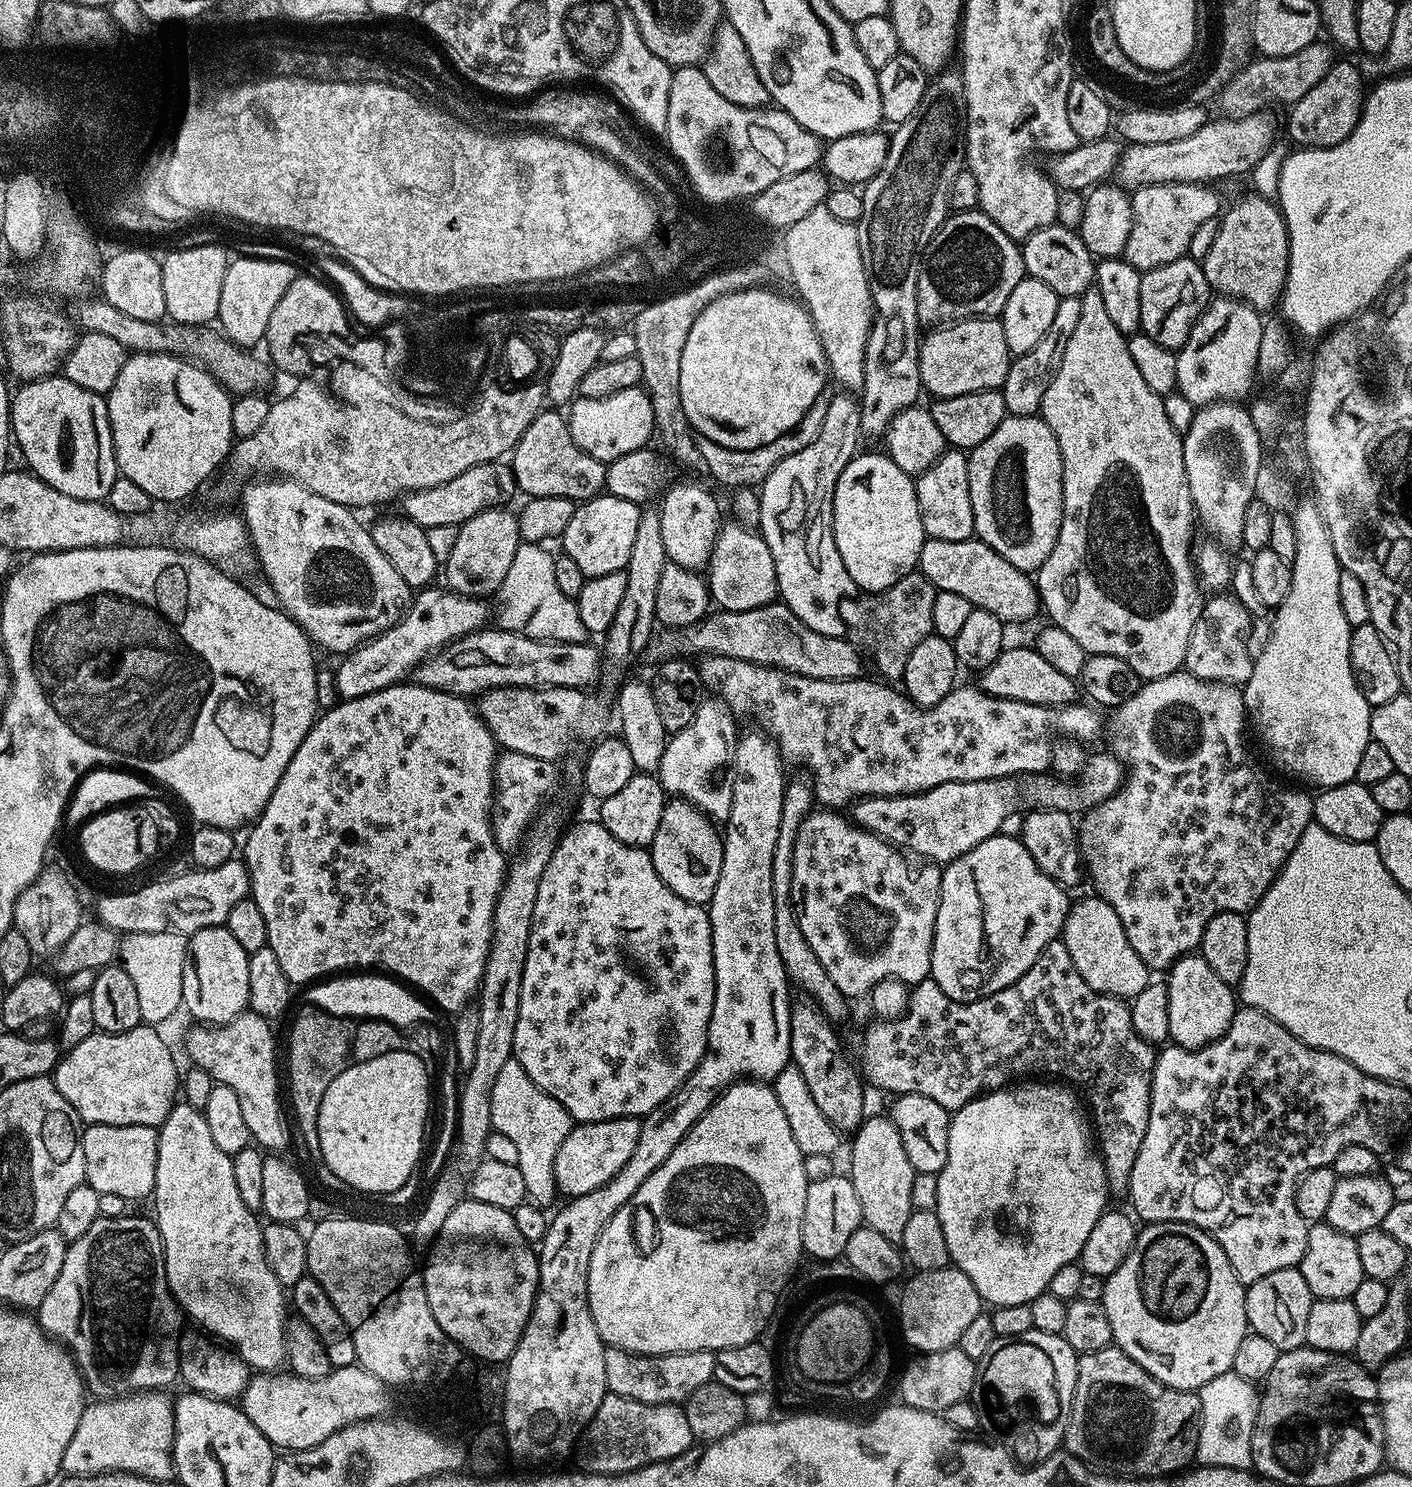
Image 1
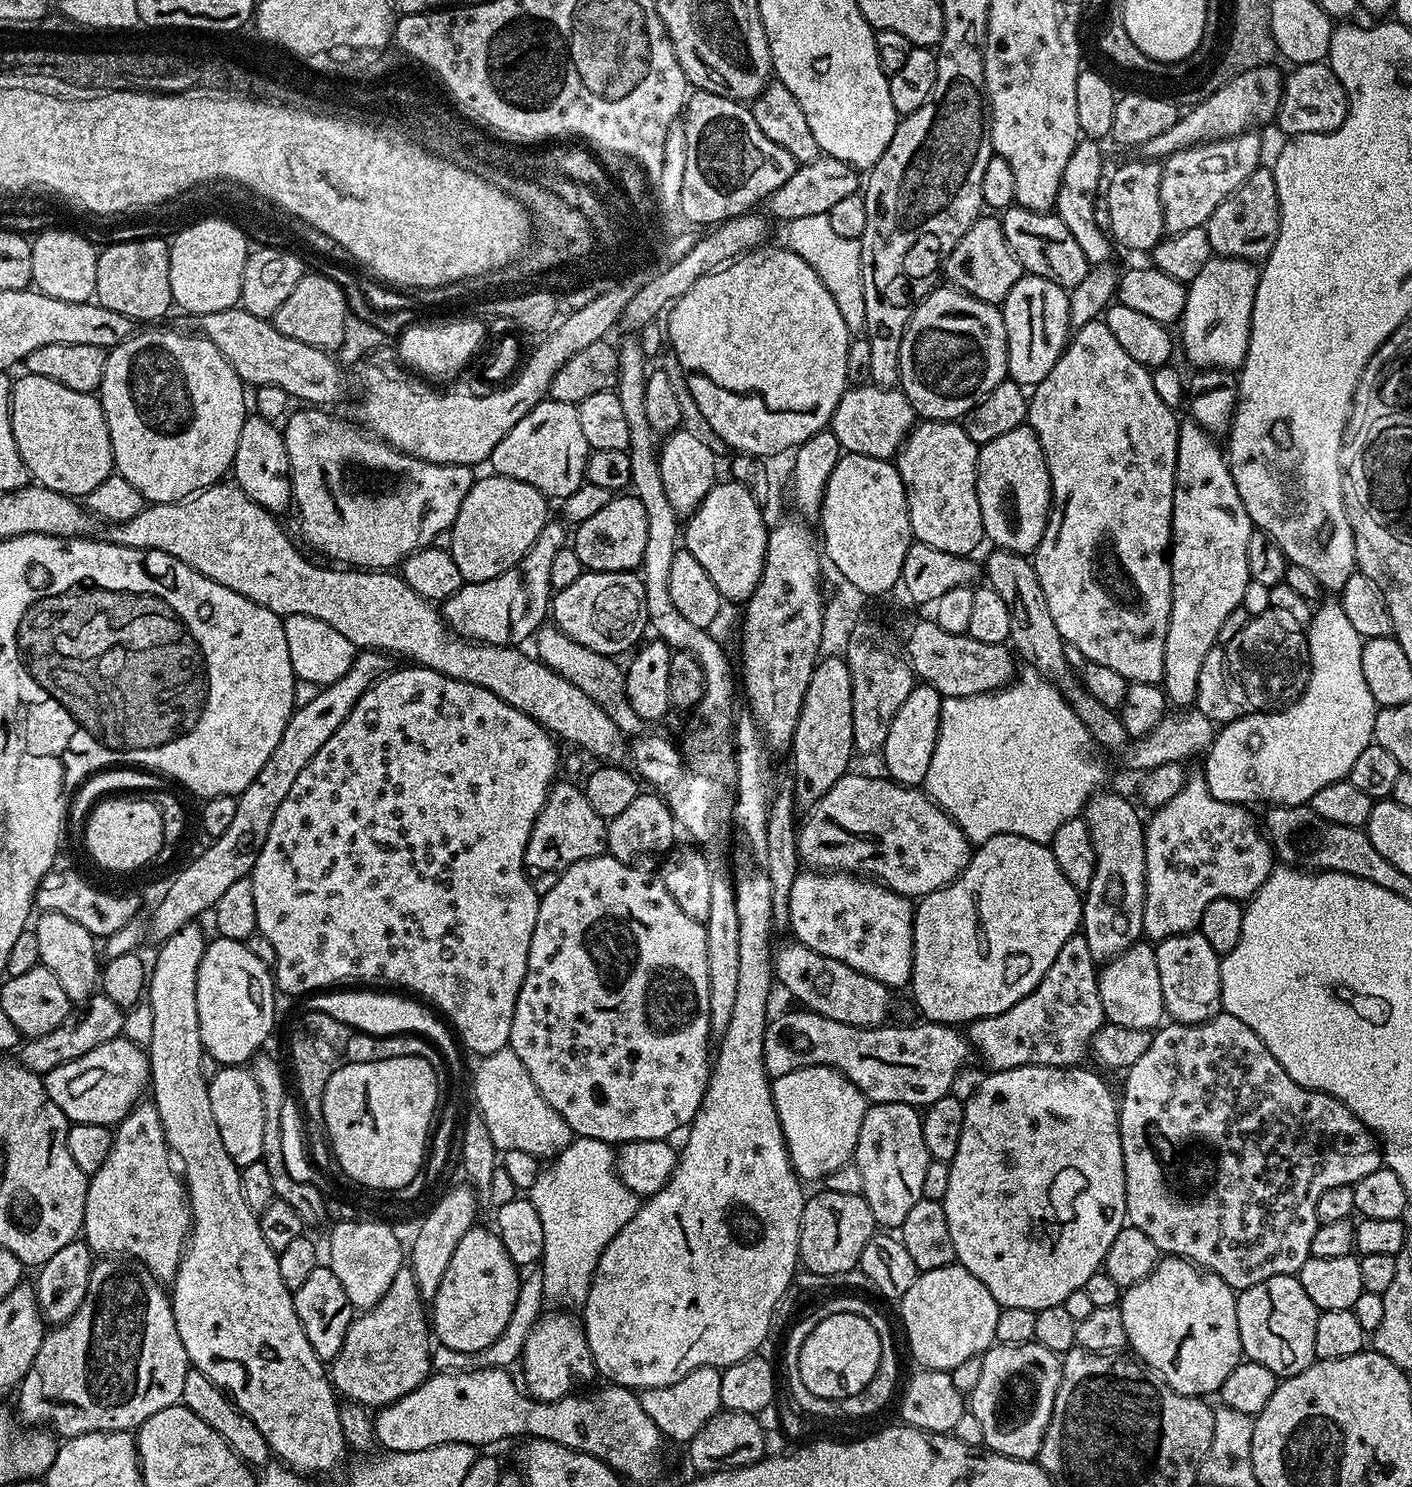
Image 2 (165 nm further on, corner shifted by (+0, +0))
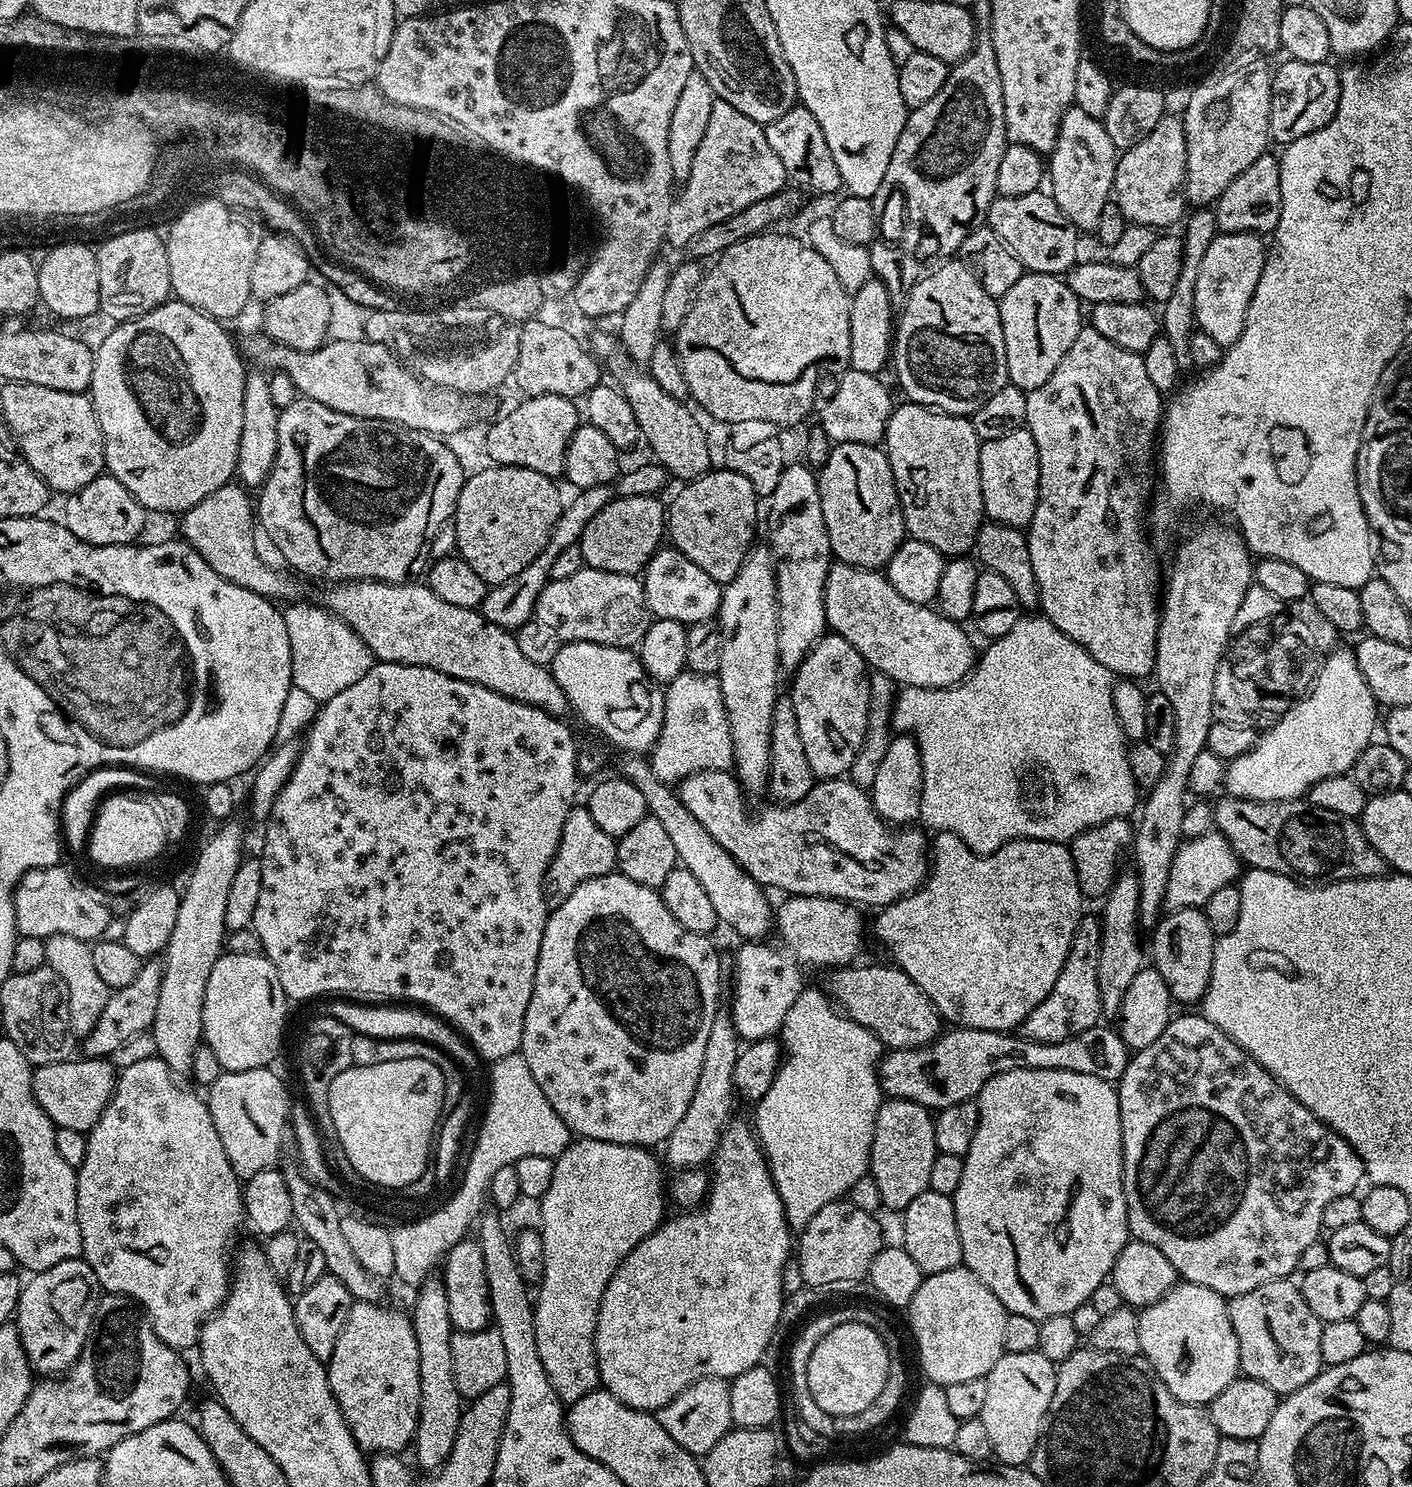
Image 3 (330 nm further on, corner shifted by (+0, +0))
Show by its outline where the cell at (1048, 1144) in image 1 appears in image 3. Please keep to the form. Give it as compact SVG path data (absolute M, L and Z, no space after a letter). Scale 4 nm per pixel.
M1019 1068L998 1074L982 1086L978 1097L980 1117L978 1130L974 1130L974 1142L964 1156L962 1183L953 1194L954 1214L958 1218L958 1238L962 1242L962 1264L973 1272L1002 1302L1002 1306L1014 1314L1026 1314L1035 1320L1047 1316L1066 1316L1080 1304L1092 1299L1094 1290L1109 1279L1116 1255L1130 1239L1128 1211L1124 1201L1124 1173L1120 1155L1120 1097L1111 1083L1090 1074L1078 1074L1070 1070L1034 1070Z

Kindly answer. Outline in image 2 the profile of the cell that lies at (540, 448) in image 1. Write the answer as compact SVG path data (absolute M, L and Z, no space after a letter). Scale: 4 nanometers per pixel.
M551 398L541 400L498 446L490 457L491 471L498 476L515 478L534 486L545 497L563 498L578 492L586 484L590 449L578 423L575 404L558 402Z

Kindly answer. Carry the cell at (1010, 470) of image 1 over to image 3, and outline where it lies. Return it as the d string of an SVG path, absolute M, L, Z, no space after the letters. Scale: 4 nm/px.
M1027 427L1014 430L1014 434L1005 434L1002 438L981 443L980 485L985 517L1021 530L1027 529L1034 518L1040 489L1038 446Z

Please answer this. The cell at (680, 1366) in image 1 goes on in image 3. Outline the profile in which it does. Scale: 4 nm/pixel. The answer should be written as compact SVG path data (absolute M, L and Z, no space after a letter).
M723 1376L702 1378L662 1406L655 1418L678 1446L694 1457L703 1458L734 1427L730 1418L730 1383Z

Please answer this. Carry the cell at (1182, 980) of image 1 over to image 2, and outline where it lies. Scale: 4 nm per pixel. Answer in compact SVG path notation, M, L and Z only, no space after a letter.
M1199 931L1172 936L1155 945L1158 974L1162 978L1162 998L1165 1013L1178 1024L1205 1024L1220 1015L1220 962L1210 942Z

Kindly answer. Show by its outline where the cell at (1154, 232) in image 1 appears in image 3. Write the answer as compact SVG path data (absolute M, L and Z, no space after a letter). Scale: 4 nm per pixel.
M1253 58L1246 66L1238 66L1229 73L1216 72L1209 80L1204 80L1188 96L1188 105L1182 111L1184 132L1188 135L1187 176L1184 178L1184 195L1187 203L1198 206L1219 200L1222 190L1246 170L1259 156L1269 151L1270 102L1272 101L1272 73L1264 58Z

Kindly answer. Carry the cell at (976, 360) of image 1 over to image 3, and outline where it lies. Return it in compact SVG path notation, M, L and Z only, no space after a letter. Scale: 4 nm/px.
M948 258L943 262L937 263L932 273L921 275L916 283L907 289L906 297L908 301L904 304L904 313L899 313L898 319L894 324L894 347L891 349L891 359L896 359L896 376L900 379L900 388L905 392L907 399L913 404L923 404L929 408L935 408L942 412L949 412L951 416L971 417L973 412L990 398L990 394L995 394L997 390L1002 390L1008 382L1008 367L1006 366L1006 342L1002 334L1002 322L1000 321L1000 306L997 297L986 294L986 290L974 278L974 274L966 265L961 264L959 259Z

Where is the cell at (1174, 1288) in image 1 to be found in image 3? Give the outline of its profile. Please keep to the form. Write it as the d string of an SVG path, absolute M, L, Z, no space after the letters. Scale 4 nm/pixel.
M1187 1282L1177 1283L1161 1300L1143 1309L1139 1317L1138 1342L1141 1353L1150 1366L1154 1366L1158 1378L1166 1382L1166 1390L1170 1390L1174 1398L1187 1404L1207 1406L1214 1398L1218 1398L1218 1394L1222 1394L1222 1390L1226 1390L1226 1386L1230 1386L1232 1380L1241 1375L1238 1338L1230 1322L1228 1300L1214 1290Z

